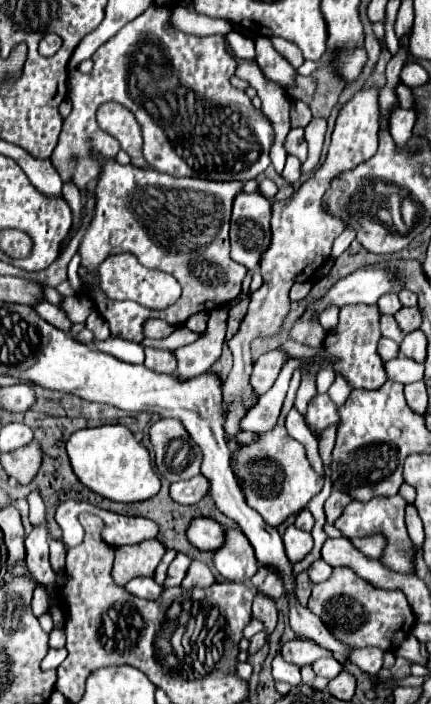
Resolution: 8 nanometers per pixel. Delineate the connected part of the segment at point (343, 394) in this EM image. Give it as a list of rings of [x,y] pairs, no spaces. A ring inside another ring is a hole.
[[[336,374],[336,382],[330,386],[330,390],[328,390],[328,396],[330,396],[330,400],[336,404],[336,406],[342,406],[344,402],[346,402],[346,398],[348,398],[348,394],[352,392],[352,388],[348,386],[348,382],[340,376],[340,374]]]

